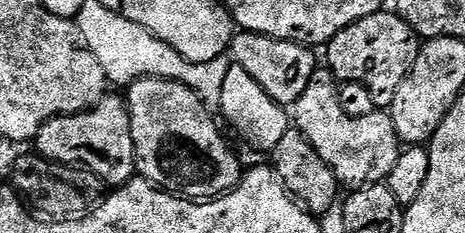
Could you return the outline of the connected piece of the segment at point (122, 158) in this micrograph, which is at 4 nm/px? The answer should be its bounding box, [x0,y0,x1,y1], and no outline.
[35,93,137,189]

